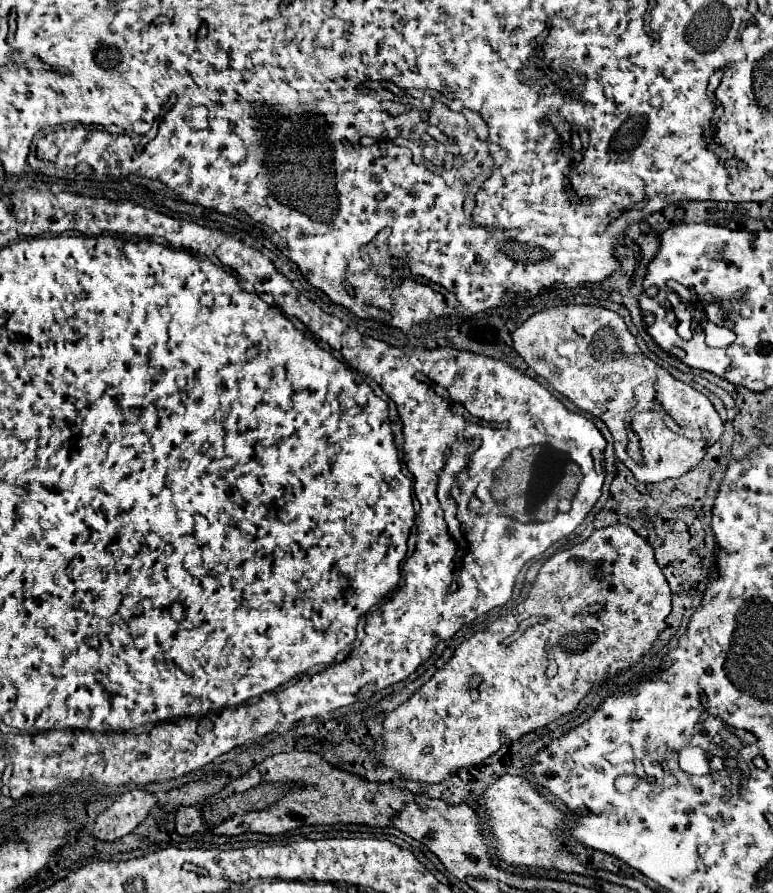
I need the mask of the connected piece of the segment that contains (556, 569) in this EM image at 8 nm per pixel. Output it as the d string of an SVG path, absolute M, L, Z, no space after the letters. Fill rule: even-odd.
M611 525L611 527L603 527L603 529L593 531L593 535L589 539L585 539L583 543L577 543L571 549L565 549L565 551L553 555L541 567L541 571L539 571L539 575L537 575L525 603L519 603L509 615L493 621L487 629L483 629L483 631L475 633L471 639L463 641L453 651L453 657L445 663L445 667L439 669L431 677L431 681L427 681L409 701L399 705L393 713L389 713L385 717L383 733L381 733L381 737L383 737L381 757L385 757L385 767L393 769L397 773L397 777L411 779L411 781L445 781L447 775L457 773L459 769L469 769L469 767L479 765L481 761L485 761L487 757L497 753L501 745L509 743L509 741L515 741L521 735L525 735L529 731L535 731L541 725L547 725L547 723L559 719L565 713L571 713L595 683L601 683L605 677L611 677L617 671L627 669L633 663L637 663L639 657L645 655L651 649L657 635L665 629L665 619L667 619L669 613L671 613L671 589L667 585L667 579L665 579L661 567L655 561L653 547L627 525Z

